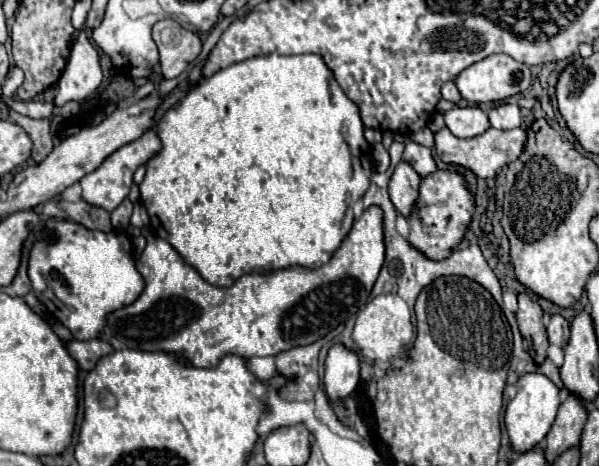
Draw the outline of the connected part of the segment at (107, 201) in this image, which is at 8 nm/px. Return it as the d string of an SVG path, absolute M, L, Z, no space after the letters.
M145 132L145 134L139 136L137 140L125 144L125 146L121 146L119 150L115 150L113 154L109 154L97 170L85 174L85 176L79 180L79 184L81 184L81 188L83 188L83 192L81 192L83 200L85 200L87 204L91 204L91 206L105 208L105 210L109 210L109 212L115 210L115 208L127 198L129 188L131 188L131 184L133 184L133 172L137 170L137 166L145 164L151 156L155 156L155 154L159 152L159 148L161 148L161 142L159 142L157 134L155 134L155 132Z

